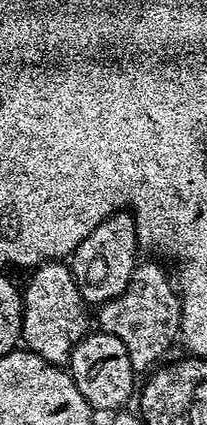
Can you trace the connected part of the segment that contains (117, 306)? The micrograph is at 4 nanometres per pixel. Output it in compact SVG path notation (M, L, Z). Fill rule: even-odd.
M148 261L137 264L131 283L122 295L99 306L94 321L99 332L114 335L126 347L130 363L137 374L144 375L157 368L169 356L168 348L180 337L180 294L160 265ZM165 356L165 357L164 357ZM164 357L164 358L163 358Z

